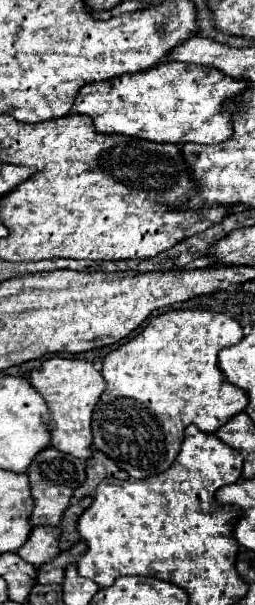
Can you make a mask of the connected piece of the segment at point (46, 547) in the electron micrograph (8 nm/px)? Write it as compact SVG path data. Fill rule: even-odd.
M36 526L32 530L28 542L24 544L24 548L18 550L18 554L34 566L46 564L60 554L60 548L58 548L60 534L62 534L60 526L56 526L56 528L54 526Z

